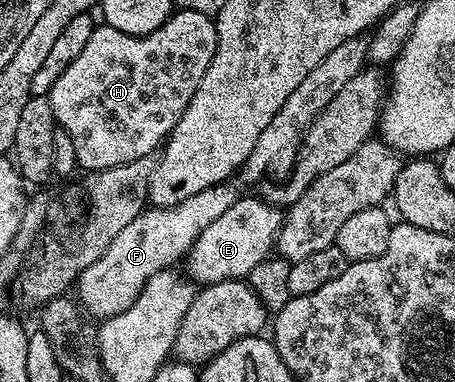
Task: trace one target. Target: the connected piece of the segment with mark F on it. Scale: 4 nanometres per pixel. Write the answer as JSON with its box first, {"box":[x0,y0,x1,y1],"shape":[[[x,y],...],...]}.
{"box":[74,181,238,321],"shape":[[[225,181],[216,187],[202,189],[202,193],[194,193],[194,197],[186,197],[173,207],[153,207],[141,211],[114,241],[80,274],[74,284],[74,295],[85,316],[96,321],[109,319],[112,315],[122,313],[134,305],[134,301],[142,293],[146,281],[154,277],[154,273],[163,271],[183,260],[194,241],[217,217],[222,217],[230,205],[238,198],[238,191],[232,188],[231,182]]]}

